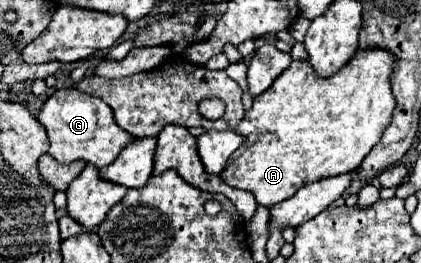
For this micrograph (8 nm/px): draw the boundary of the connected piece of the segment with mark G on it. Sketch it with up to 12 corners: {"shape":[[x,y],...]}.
{"shape":[[57,89],[37,121],[59,163],[113,163],[133,137],[105,101]]}

